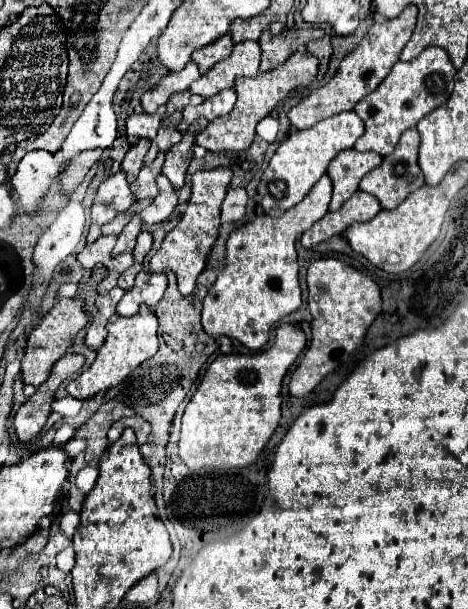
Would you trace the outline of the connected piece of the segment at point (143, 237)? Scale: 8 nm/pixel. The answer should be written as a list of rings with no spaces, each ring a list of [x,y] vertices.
[[[140,232],[138,234],[138,240],[136,240],[136,248],[134,248],[134,266],[132,266],[132,272],[140,272],[142,270],[142,262],[144,262],[144,256],[150,252],[152,248],[152,234],[150,232]]]

